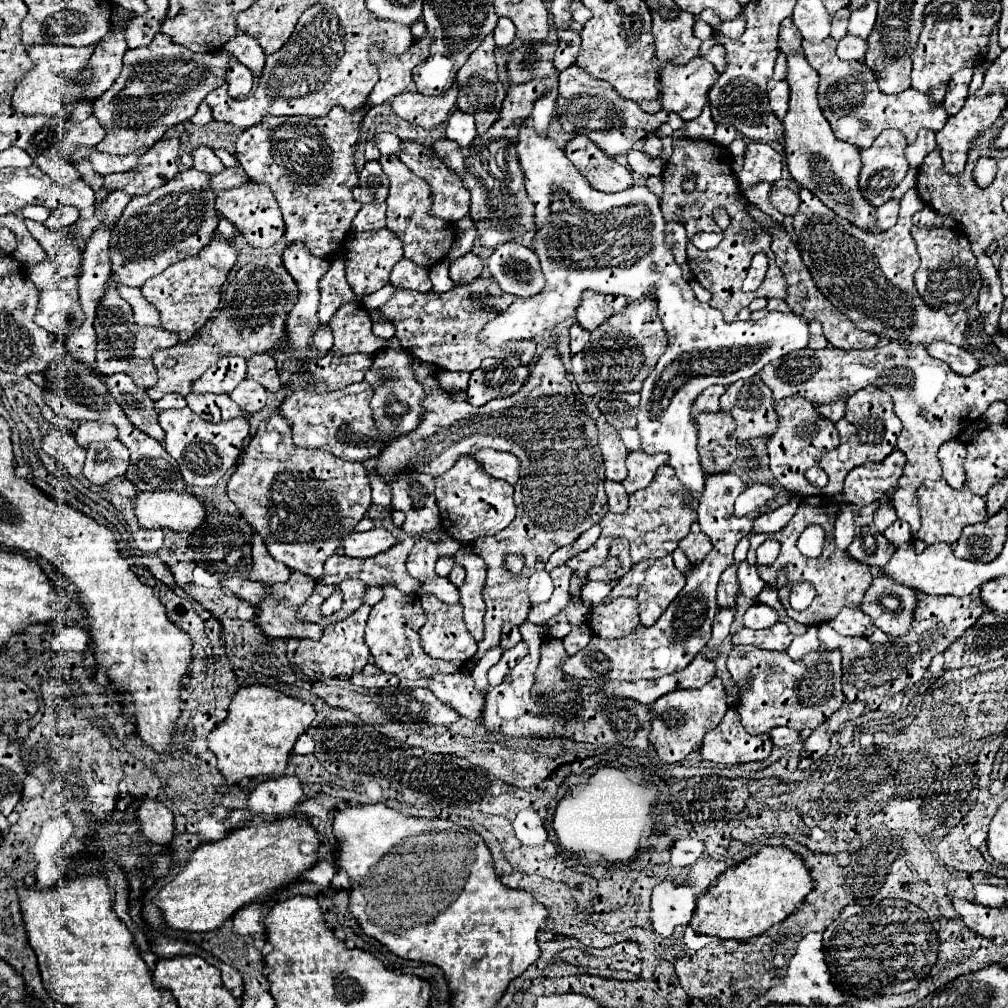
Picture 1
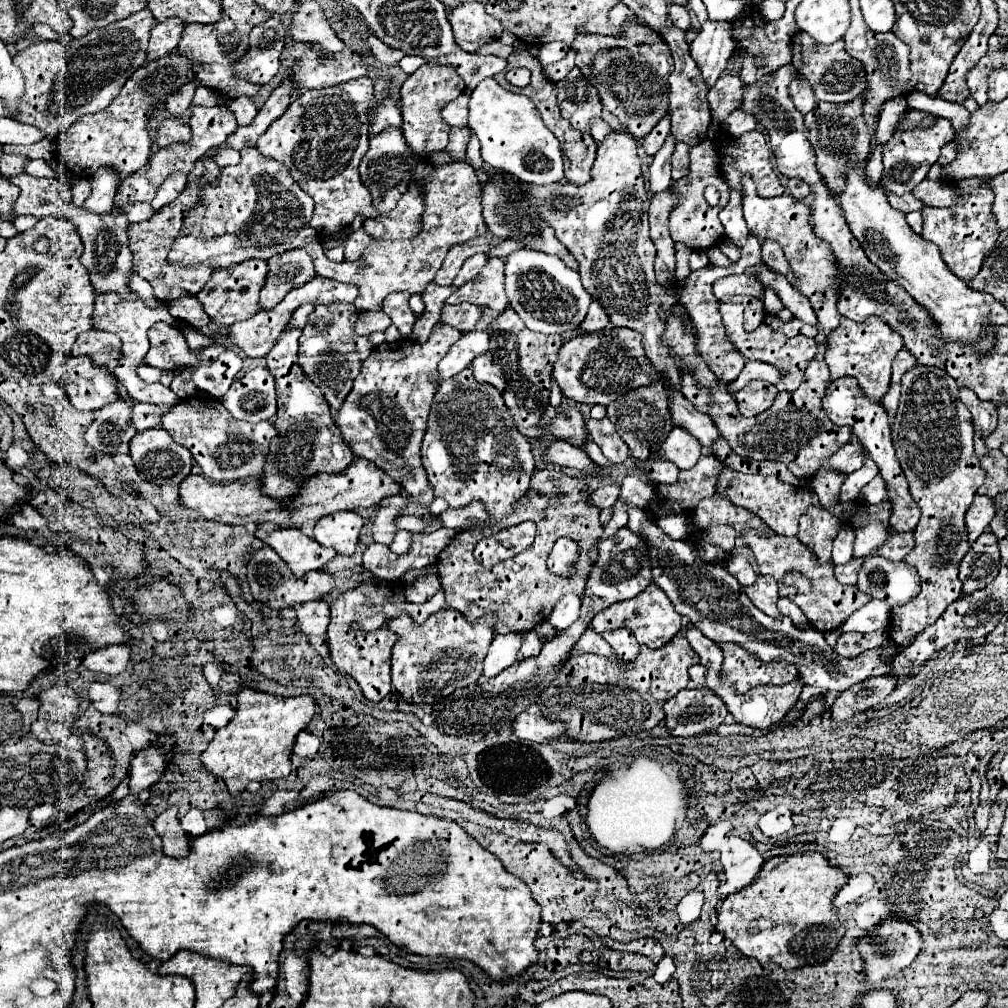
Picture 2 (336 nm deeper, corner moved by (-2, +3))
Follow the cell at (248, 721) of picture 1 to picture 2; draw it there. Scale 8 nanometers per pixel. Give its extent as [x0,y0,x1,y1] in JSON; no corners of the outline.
[202,687,314,795]

